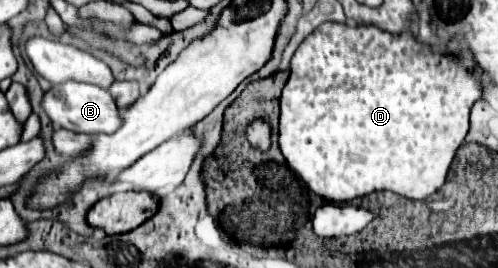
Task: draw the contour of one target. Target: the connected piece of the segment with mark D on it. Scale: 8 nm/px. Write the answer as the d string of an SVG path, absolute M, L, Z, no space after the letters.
M325 22L298 46L298 50L292 56L290 78L280 98L280 136L278 136L280 150L284 152L288 166L306 182L306 186L326 200L348 202L376 190L390 190L410 200L426 200L444 184L454 152L466 138L470 108L480 96L482 96L480 80L474 78L466 68L458 66L456 56L452 56L450 52L438 54L432 48L424 48L412 34L384 34L380 28L370 24L350 26L350 24L338 24L338 22Z

